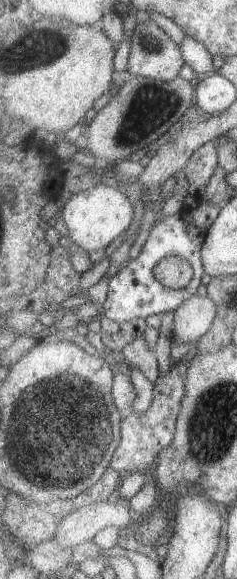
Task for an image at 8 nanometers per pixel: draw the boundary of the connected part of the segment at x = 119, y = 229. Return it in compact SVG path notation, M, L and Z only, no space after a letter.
M97 183L94 187L73 195L62 211L71 242L86 251L112 249L135 218L131 200L121 190L103 183Z

